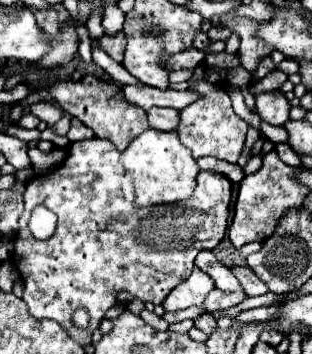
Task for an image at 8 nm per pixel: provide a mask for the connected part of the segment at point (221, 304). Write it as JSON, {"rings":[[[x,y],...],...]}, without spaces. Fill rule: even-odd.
{"rings":[[[214,289],[214,291],[210,291],[210,295],[206,297],[204,307],[208,309],[208,313],[214,313],[214,311],[218,311],[218,309],[234,307],[234,305],[242,303],[244,299],[246,299],[246,293],[226,293],[226,291]]]}

